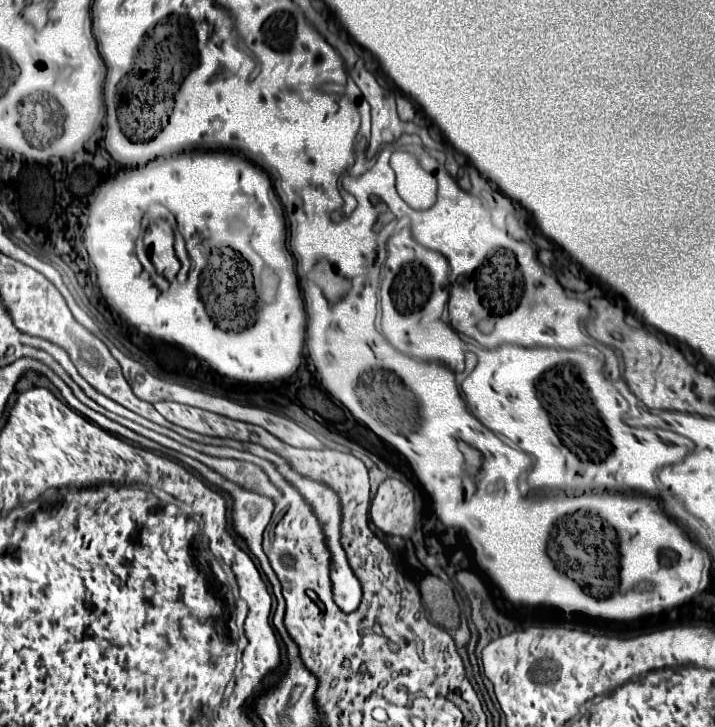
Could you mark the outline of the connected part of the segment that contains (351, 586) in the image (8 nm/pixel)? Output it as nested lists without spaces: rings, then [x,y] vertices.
[[[344,562],[344,602],[336,602],[338,608],[342,612],[354,612],[360,604],[360,598],[362,598],[362,588],[360,588],[360,582],[358,578],[354,576],[352,568],[348,566],[348,562]]]

